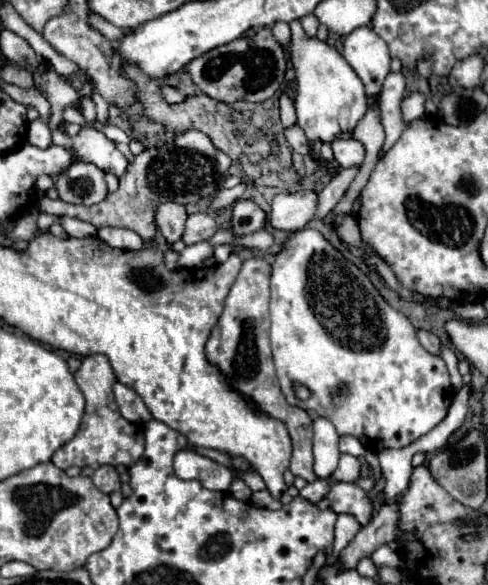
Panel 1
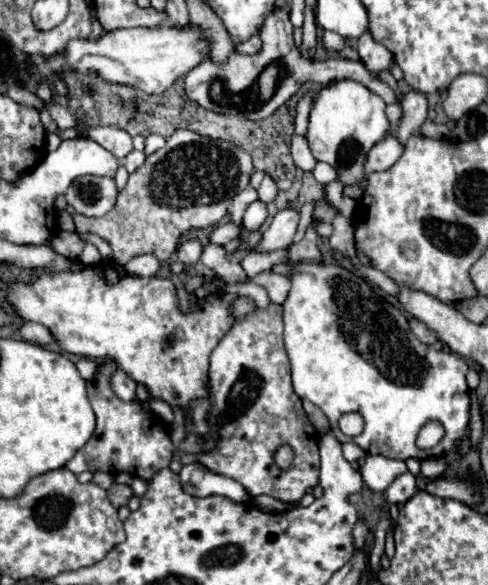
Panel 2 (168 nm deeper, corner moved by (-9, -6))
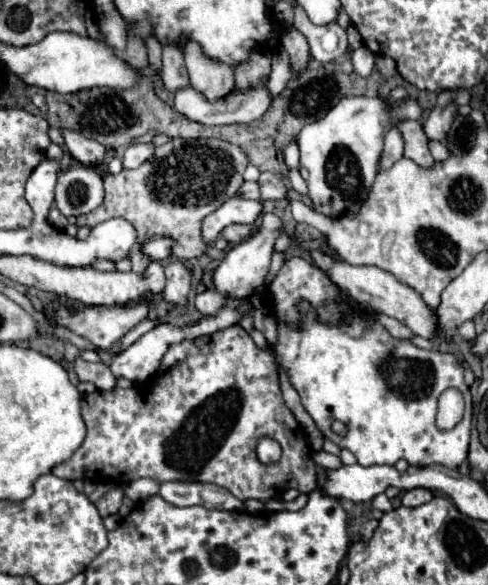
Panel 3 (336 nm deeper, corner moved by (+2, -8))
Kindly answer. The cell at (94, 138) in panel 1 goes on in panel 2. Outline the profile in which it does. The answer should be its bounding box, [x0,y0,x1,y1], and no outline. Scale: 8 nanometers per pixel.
[124,150,146,172]

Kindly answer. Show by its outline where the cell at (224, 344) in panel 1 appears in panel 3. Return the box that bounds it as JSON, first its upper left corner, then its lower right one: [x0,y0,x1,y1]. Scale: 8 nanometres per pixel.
[51,326,319,502]

